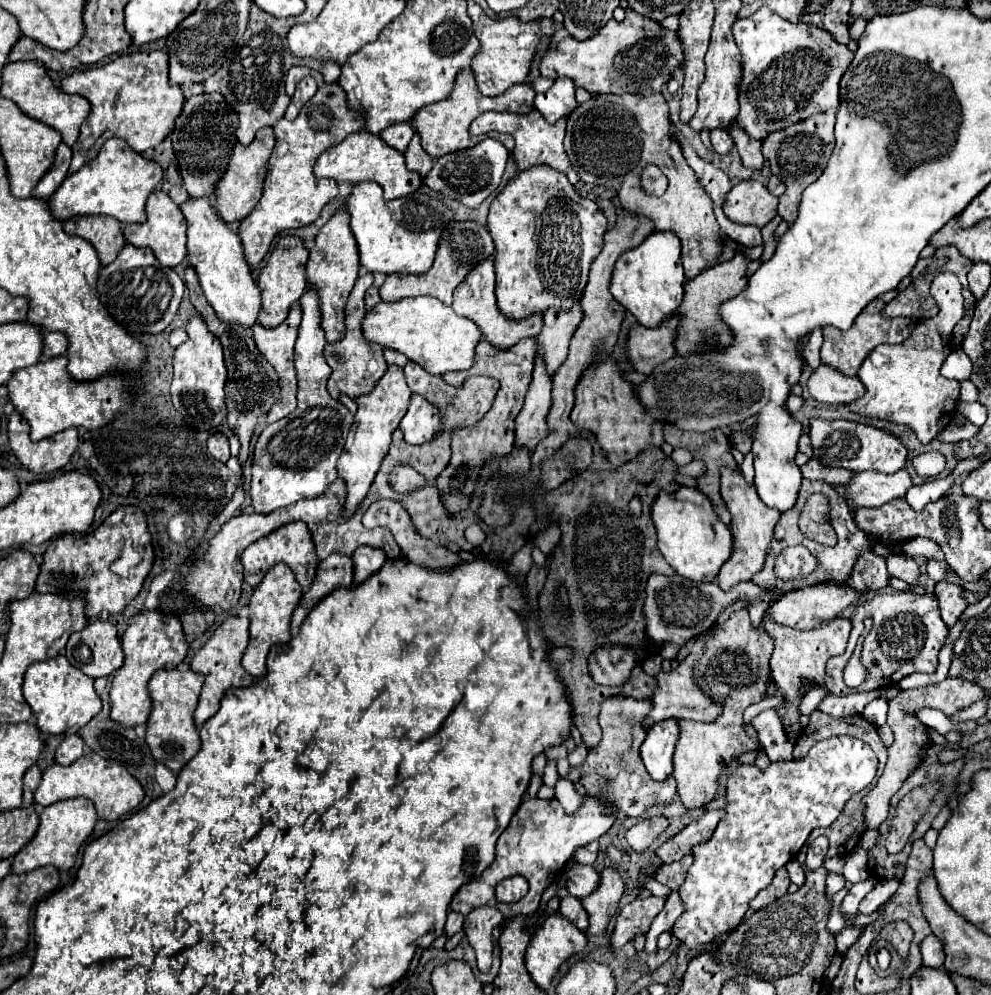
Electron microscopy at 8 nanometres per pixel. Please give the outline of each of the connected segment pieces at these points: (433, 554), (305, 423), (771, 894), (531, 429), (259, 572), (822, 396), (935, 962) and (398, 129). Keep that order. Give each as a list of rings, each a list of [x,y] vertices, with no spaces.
[[[380,499],[380,501],[374,501],[374,503],[368,507],[368,511],[364,513],[362,523],[364,523],[364,527],[368,527],[368,529],[374,529],[376,525],[388,527],[388,529],[392,531],[396,543],[400,545],[402,553],[404,553],[408,559],[412,559],[414,563],[424,565],[424,567],[428,567],[428,569],[444,569],[444,565],[452,567],[452,565],[456,565],[456,563],[462,561],[456,553],[448,551],[446,547],[434,545],[430,539],[422,537],[422,535],[414,529],[414,523],[410,521],[410,515],[406,513],[406,509],[402,509],[402,505],[400,505],[398,501],[392,501],[392,499]]]
[[[314,287],[302,295],[300,305],[304,317],[294,351],[298,371],[298,407],[288,417],[268,425],[254,447],[250,497],[256,513],[272,513],[300,499],[320,497],[338,479],[336,461],[354,421],[354,415],[340,401],[334,401],[326,389],[332,369],[322,355],[326,337],[322,337],[320,305]]]
[[[780,869],[780,871],[776,873],[776,877],[772,879],[772,883],[770,883],[766,889],[762,889],[762,891],[750,901],[750,911],[762,909],[762,907],[766,907],[768,903],[776,901],[778,897],[782,897],[782,895],[788,891],[788,885],[790,885],[788,873],[786,873],[786,869]]]
[[[536,355],[536,367],[534,367],[534,379],[530,383],[524,409],[516,417],[516,443],[524,445],[530,451],[546,437],[546,417],[550,413],[550,401],[552,401],[552,377],[548,375],[544,367],[542,355]]]
[[[296,521],[296,523],[288,523],[280,529],[276,529],[274,533],[262,537],[260,541],[256,541],[254,545],[250,545],[242,557],[242,567],[244,567],[244,581],[248,585],[252,585],[252,589],[256,589],[256,585],[264,579],[266,571],[270,567],[274,567],[276,563],[286,563],[290,565],[290,569],[294,571],[296,575],[296,581],[308,589],[316,577],[316,567],[318,567],[318,555],[316,555],[316,549],[314,549],[314,543],[312,543],[312,537],[310,537],[310,531],[306,529],[306,525],[302,521]]]
[[[820,365],[808,379],[810,395],[820,403],[850,403],[866,393],[866,387],[858,377],[838,373],[830,365]]]
[[[928,935],[922,945],[922,957],[924,957],[924,967],[942,967],[944,965],[944,947],[942,941],[936,935]]]
[[[404,121],[404,123],[394,123],[394,125],[386,127],[386,129],[380,133],[380,137],[382,137],[390,147],[394,147],[394,149],[398,149],[398,151],[402,151],[402,153],[406,151],[412,135],[414,135],[414,129],[412,129],[412,125],[410,125],[408,121]]]

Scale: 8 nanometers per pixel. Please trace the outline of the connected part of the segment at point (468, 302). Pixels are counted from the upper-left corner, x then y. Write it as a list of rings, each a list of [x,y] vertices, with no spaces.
[[[486,257],[466,275],[462,285],[456,287],[452,309],[462,317],[470,317],[482,329],[484,339],[488,339],[498,349],[508,349],[524,337],[536,337],[536,333],[542,331],[542,313],[534,313],[534,317],[524,317],[522,321],[510,321],[510,319],[502,317],[502,311],[498,309],[498,301],[494,295],[494,285],[496,285],[494,257]]]

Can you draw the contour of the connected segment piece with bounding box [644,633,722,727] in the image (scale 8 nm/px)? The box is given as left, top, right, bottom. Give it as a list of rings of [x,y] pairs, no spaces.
[[[700,633],[698,637],[686,641],[684,649],[684,661],[678,661],[670,673],[658,673],[658,691],[652,697],[652,705],[654,709],[650,711],[650,715],[644,719],[644,727],[650,727],[658,721],[664,719],[694,719],[694,721],[714,721],[720,713],[722,713],[722,703],[714,701],[708,693],[704,693],[704,689],[700,689],[694,681],[694,663],[700,659],[702,651],[706,651],[706,635],[708,633]]]

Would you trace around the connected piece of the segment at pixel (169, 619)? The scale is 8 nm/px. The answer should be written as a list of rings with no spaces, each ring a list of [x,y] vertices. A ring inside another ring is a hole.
[[[142,609],[128,621],[128,629],[122,635],[122,649],[124,649],[124,665],[114,673],[112,685],[110,685],[110,717],[126,727],[136,727],[144,723],[150,715],[152,701],[148,691],[148,681],[154,671],[158,669],[174,669],[178,667],[186,653],[188,653],[188,641],[182,627],[180,617],[174,617],[174,613],[158,613],[158,609]]]

